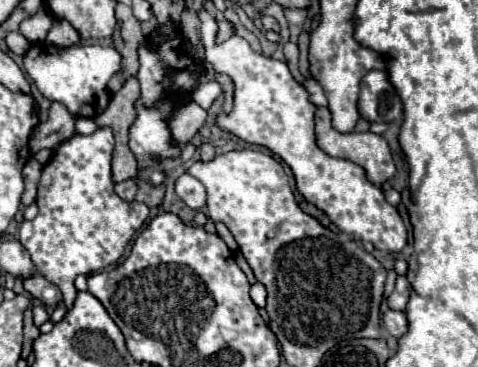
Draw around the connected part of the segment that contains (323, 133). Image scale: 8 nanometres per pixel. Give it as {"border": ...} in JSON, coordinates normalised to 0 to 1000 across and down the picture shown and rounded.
{"border":[[[665,292],[661,313],[657,313],[657,330],[661,330],[661,390],[674,411],[682,411],[695,428],[715,428],[715,433],[732,433],[732,439],[749,444],[766,466],[770,493],[778,493],[782,504],[795,504],[795,499],[812,493],[816,482],[824,482],[828,455],[824,455],[812,390],[799,368],[774,362],[774,357],[770,362],[711,362],[711,357],[699,357],[699,346],[690,346],[686,292]]]}

